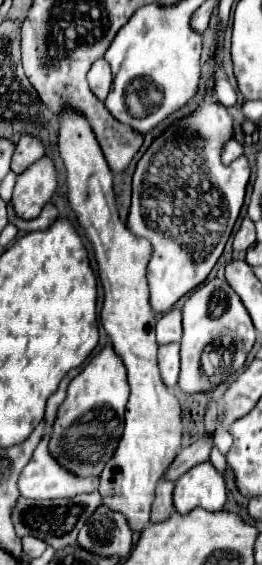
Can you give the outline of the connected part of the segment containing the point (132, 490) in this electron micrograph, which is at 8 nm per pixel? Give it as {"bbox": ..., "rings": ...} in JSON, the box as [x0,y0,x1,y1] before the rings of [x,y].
{"bbox":[58,106,184,534],"rings":[[[64,106],[58,112],[58,122],[58,152],[68,176],[68,202],[94,248],[98,276],[104,288],[100,322],[108,332],[114,350],[122,356],[130,382],[124,432],[114,456],[106,462],[100,474],[100,496],[110,510],[120,512],[128,520],[132,532],[142,534],[142,530],[150,526],[156,484],[178,456],[184,436],[180,404],[174,392],[162,384],[156,366],[156,314],[150,308],[146,284],[146,266],[152,258],[152,244],[146,238],[134,236],[126,224],[120,222],[112,190],[112,172],[86,114],[72,106]]]}

